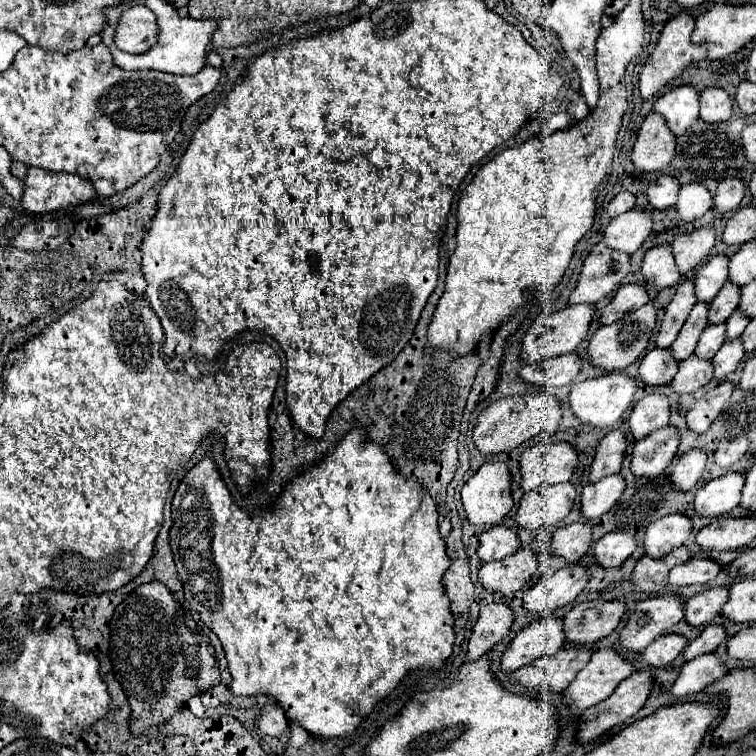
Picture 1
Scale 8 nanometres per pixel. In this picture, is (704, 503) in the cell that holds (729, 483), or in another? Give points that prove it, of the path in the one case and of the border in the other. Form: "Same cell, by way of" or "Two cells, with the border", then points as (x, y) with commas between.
Same cell, by way of (720, 497)

